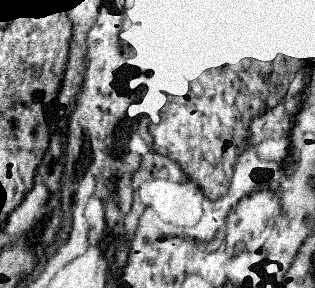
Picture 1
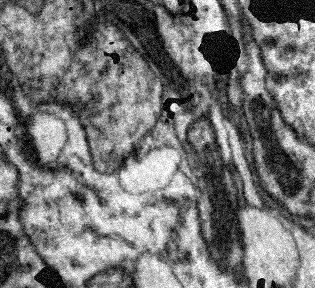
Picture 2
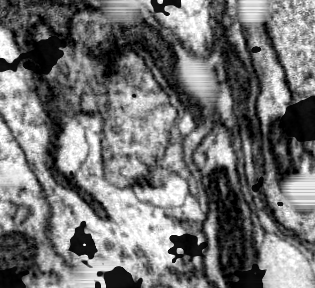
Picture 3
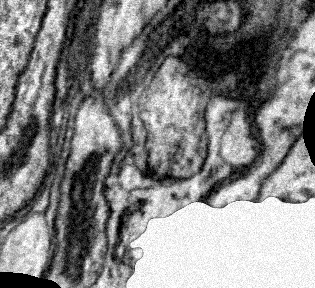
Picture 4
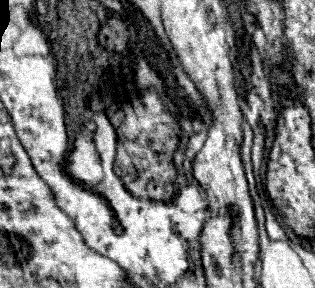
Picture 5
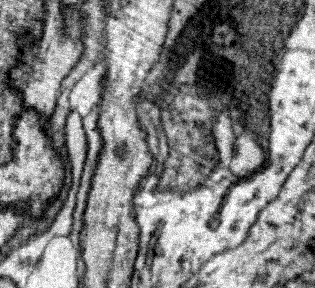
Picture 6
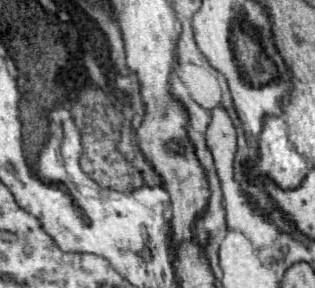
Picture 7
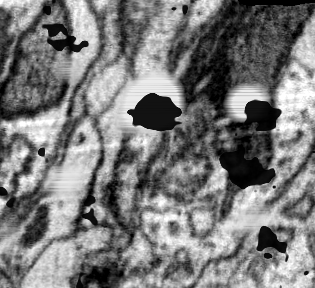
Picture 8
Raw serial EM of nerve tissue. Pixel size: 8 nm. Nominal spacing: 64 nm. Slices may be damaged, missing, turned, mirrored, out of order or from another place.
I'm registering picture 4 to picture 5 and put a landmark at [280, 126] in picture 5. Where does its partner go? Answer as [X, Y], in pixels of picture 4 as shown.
[41, 98]

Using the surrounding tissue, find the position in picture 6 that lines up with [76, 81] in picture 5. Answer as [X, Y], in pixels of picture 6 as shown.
[259, 75]

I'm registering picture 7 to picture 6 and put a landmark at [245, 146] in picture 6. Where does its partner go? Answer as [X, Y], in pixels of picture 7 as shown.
[47, 154]

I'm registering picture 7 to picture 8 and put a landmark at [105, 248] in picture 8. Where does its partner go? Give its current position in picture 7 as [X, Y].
[194, 241]

